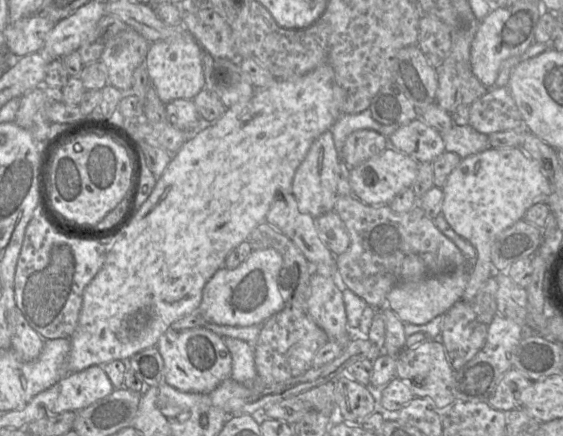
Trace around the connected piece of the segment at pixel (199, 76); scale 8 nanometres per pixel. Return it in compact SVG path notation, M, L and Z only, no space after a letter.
M190 32L150 43L146 64L151 84L166 105L175 99L193 100L205 88L202 52L204 50Z

